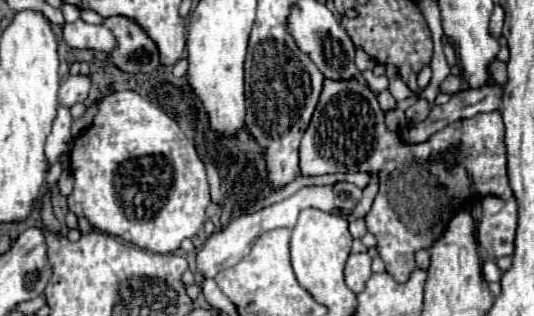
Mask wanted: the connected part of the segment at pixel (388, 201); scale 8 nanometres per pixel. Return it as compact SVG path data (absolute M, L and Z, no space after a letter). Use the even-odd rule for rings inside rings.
M360 77L352 79L324 79L324 89L320 101L312 115L312 121L300 143L300 169L302 175L326 175L326 173L368 173L378 177L378 195L372 203L372 209L366 215L368 231L378 239L378 251L390 273L398 283L408 281L410 273L416 269L414 253L420 249L430 249L434 241L442 237L448 227L448 221L466 205L472 205L478 197L500 197L510 199L512 189L506 175L506 145L504 145L504 123L502 113L480 113L470 119L460 119L444 129L430 135L424 143L406 143L400 133L388 131L384 123L386 113L376 101L376 93L370 91L368 83ZM450 149L458 149L458 155L452 165L446 165L444 155Z

